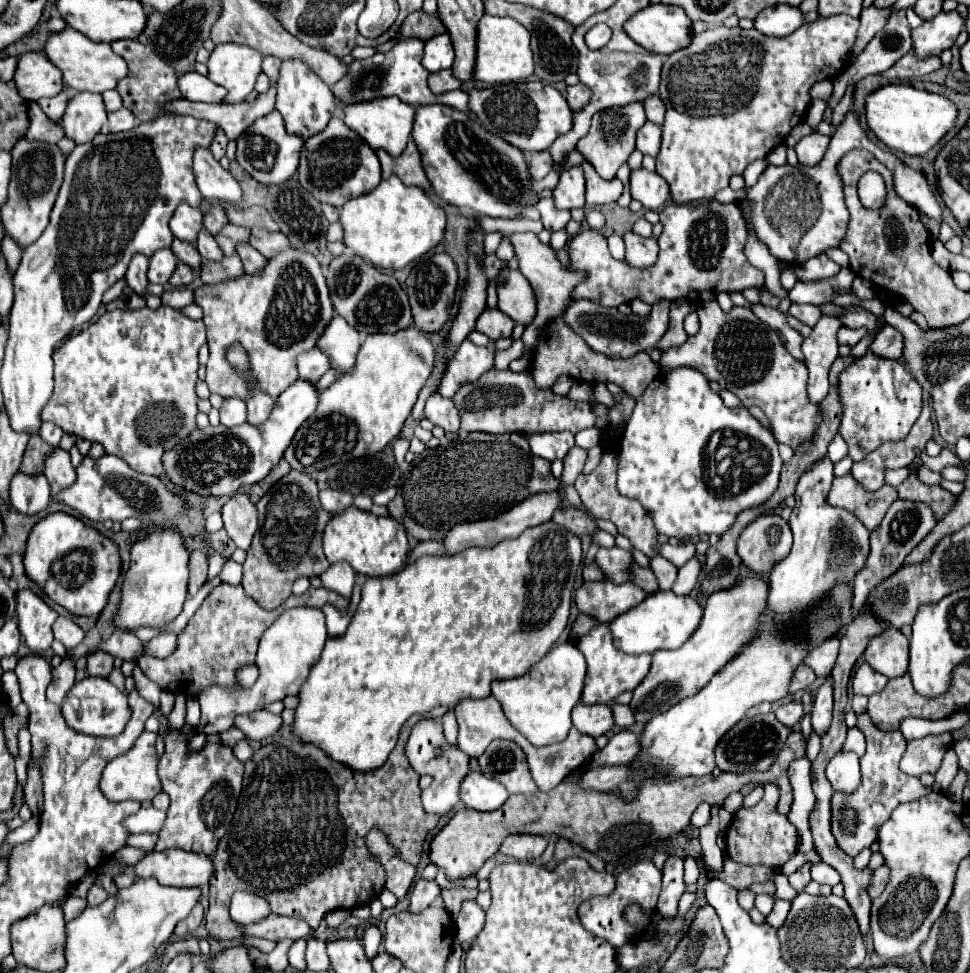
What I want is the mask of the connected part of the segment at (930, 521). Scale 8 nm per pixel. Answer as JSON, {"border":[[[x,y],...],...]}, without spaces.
{"border":[[[895,500],[881,526],[877,526],[871,532],[871,554],[867,560],[867,566],[863,572],[859,572],[851,584],[851,612],[853,616],[859,614],[859,610],[867,604],[869,592],[873,592],[873,588],[877,588],[877,584],[881,584],[885,578],[889,578],[893,572],[897,572],[905,560],[905,556],[927,536],[927,532],[937,524],[937,516],[931,510],[929,504],[925,502],[913,502],[913,500]]]}

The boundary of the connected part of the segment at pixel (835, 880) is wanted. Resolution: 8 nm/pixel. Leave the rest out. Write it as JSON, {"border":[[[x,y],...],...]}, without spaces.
{"border":[[[823,862],[811,866],[811,878],[819,884],[829,884],[829,886],[835,886],[841,882],[841,876],[831,866],[827,866]]]}

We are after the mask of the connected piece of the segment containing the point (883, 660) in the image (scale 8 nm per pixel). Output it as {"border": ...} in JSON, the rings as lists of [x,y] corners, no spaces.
{"border":[[[897,628],[883,630],[869,642],[863,656],[873,670],[881,672],[887,678],[897,678],[907,672],[909,640]]]}

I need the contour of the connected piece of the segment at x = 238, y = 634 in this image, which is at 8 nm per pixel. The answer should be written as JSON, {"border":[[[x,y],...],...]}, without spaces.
{"border":[[[219,584],[199,606],[199,610],[193,614],[185,630],[179,634],[179,646],[177,650],[167,658],[153,658],[153,656],[141,656],[137,664],[141,666],[143,674],[159,684],[165,692],[181,692],[185,696],[197,696],[205,688],[211,686],[225,686],[225,688],[239,688],[237,682],[237,670],[255,664],[257,644],[261,634],[271,626],[271,622],[293,606],[335,606],[343,614],[349,610],[351,600],[345,596],[337,596],[337,592],[329,592],[327,588],[309,588],[303,596],[291,596],[285,604],[281,604],[275,610],[263,610],[251,596],[245,594],[243,586],[231,586],[231,584]]]}

